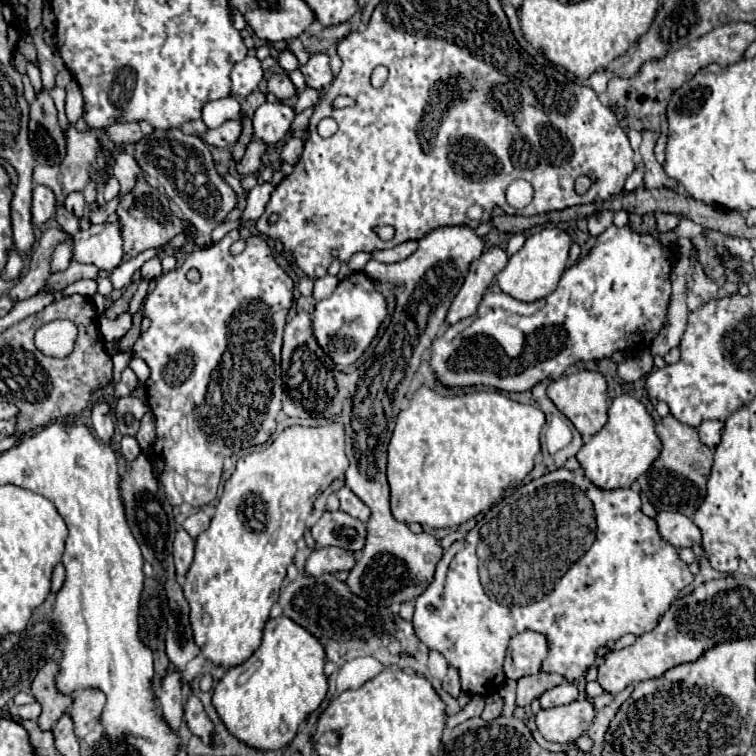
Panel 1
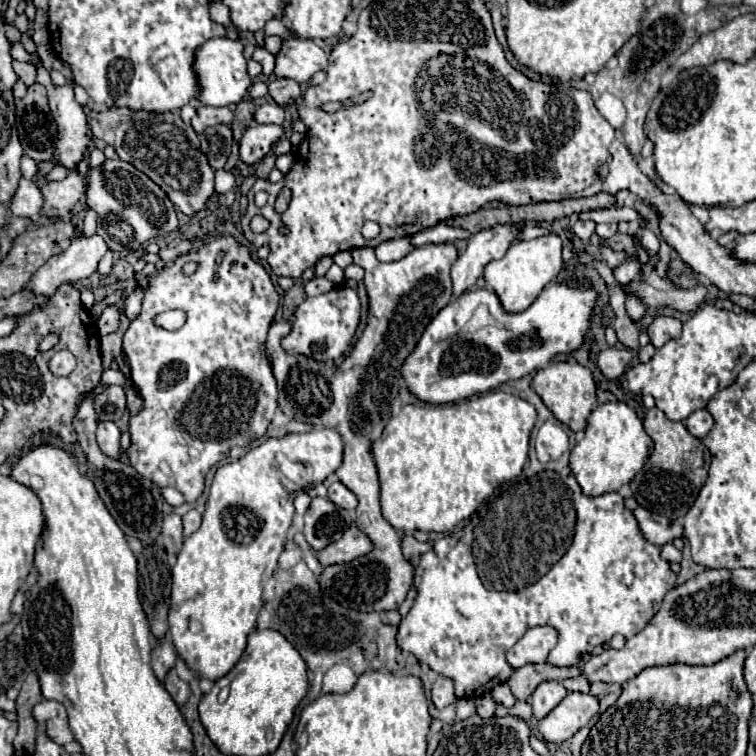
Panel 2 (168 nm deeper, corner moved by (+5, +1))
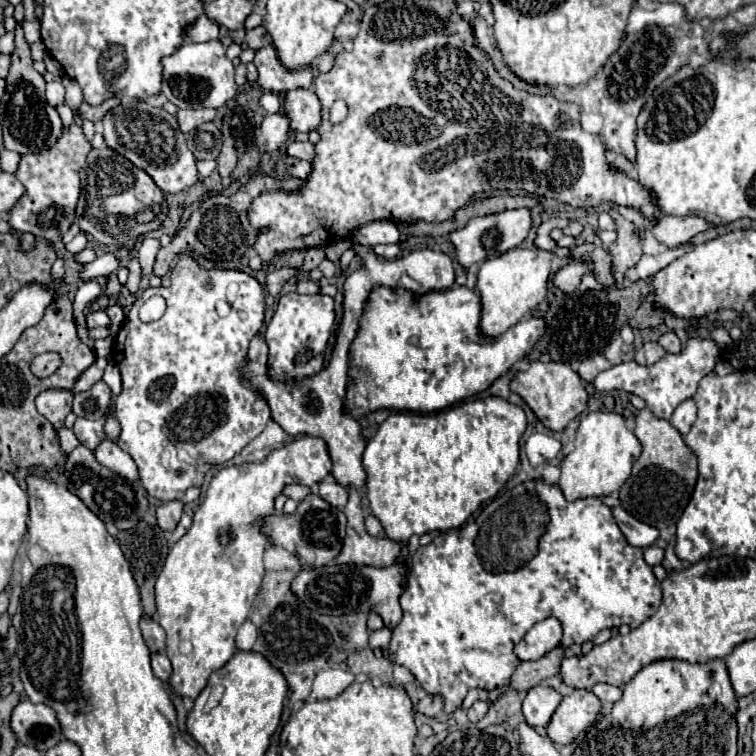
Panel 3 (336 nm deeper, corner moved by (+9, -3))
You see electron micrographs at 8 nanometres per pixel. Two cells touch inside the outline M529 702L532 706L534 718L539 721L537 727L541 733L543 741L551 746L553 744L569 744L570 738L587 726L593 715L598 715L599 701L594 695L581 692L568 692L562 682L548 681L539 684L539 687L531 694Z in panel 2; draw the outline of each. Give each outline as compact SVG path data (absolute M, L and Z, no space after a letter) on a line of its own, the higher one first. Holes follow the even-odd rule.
M548 681L539 684L539 687L531 694L529 702L532 706L532 713L534 718L541 720L547 716L565 696L567 696L567 689L564 688L562 682Z
M569 692L547 716L538 720L538 732L551 746L551 742L567 745L579 729L587 726L593 715L598 715L599 707L599 701L592 694Z

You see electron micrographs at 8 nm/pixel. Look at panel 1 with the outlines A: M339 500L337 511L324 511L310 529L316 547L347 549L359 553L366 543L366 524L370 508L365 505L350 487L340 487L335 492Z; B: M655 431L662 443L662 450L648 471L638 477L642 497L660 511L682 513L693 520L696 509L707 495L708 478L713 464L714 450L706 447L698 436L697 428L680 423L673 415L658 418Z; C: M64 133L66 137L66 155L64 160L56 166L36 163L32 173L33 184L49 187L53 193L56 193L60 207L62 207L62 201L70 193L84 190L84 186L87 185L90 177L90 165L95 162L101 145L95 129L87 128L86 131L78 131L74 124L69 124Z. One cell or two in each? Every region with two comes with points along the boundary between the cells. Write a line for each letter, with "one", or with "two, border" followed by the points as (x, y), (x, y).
A: two, border (339, 509), (352, 516), (356, 516), (364, 523)
B: one
C: one

